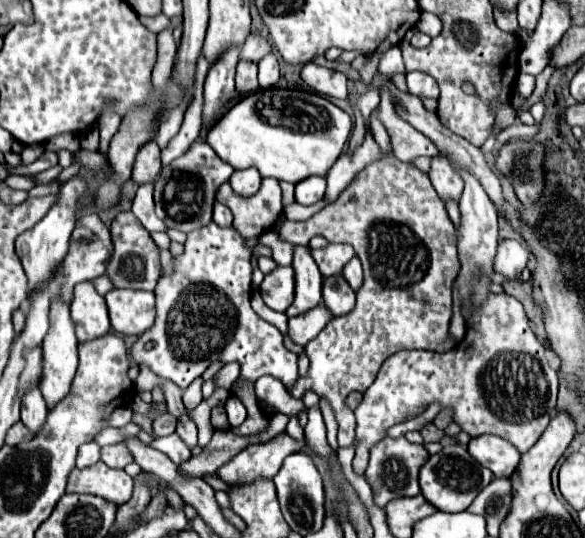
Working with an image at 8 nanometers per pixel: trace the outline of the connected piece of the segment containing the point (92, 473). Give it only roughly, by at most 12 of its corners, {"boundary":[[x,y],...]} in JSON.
{"boundary":[[97,461],[73,469],[67,493],[99,495],[115,505],[131,499],[129,475]]}

